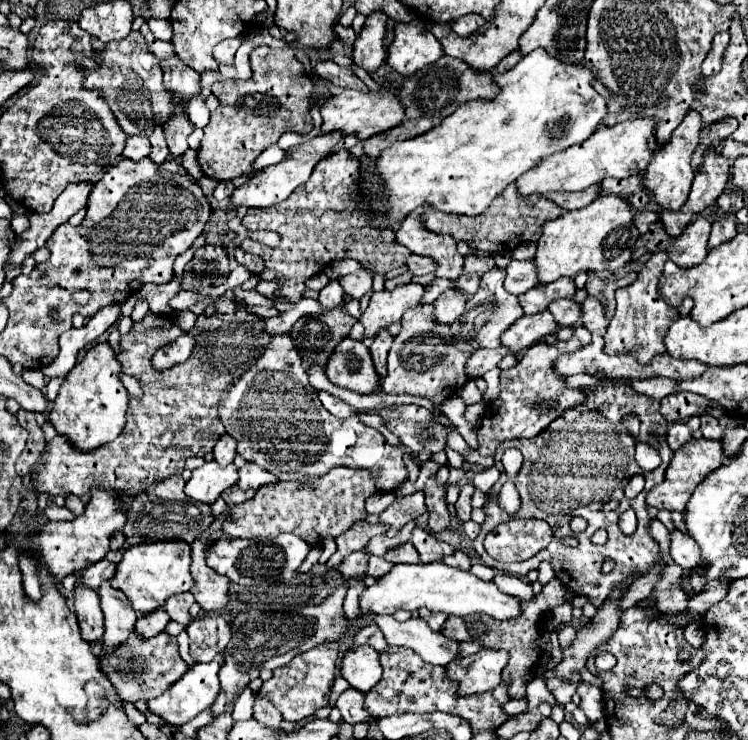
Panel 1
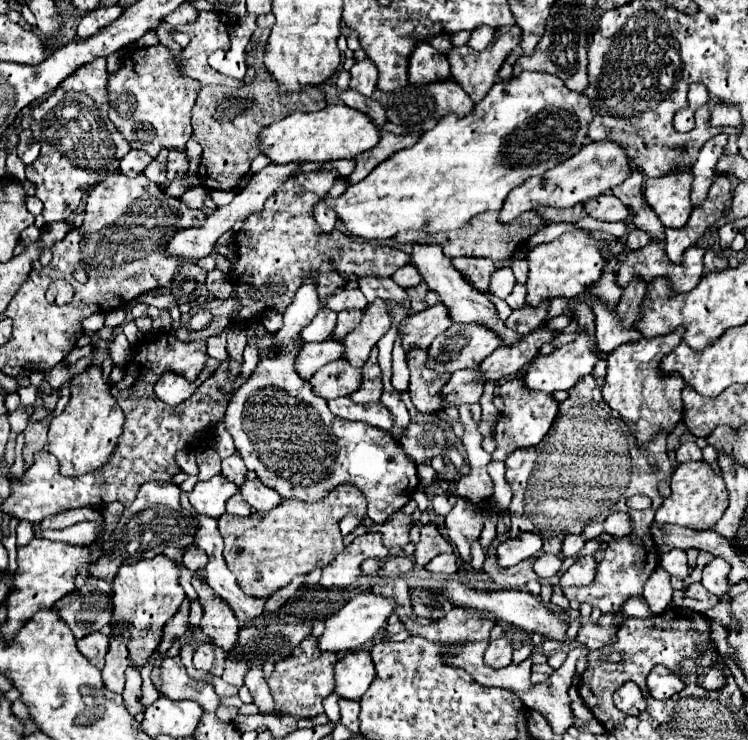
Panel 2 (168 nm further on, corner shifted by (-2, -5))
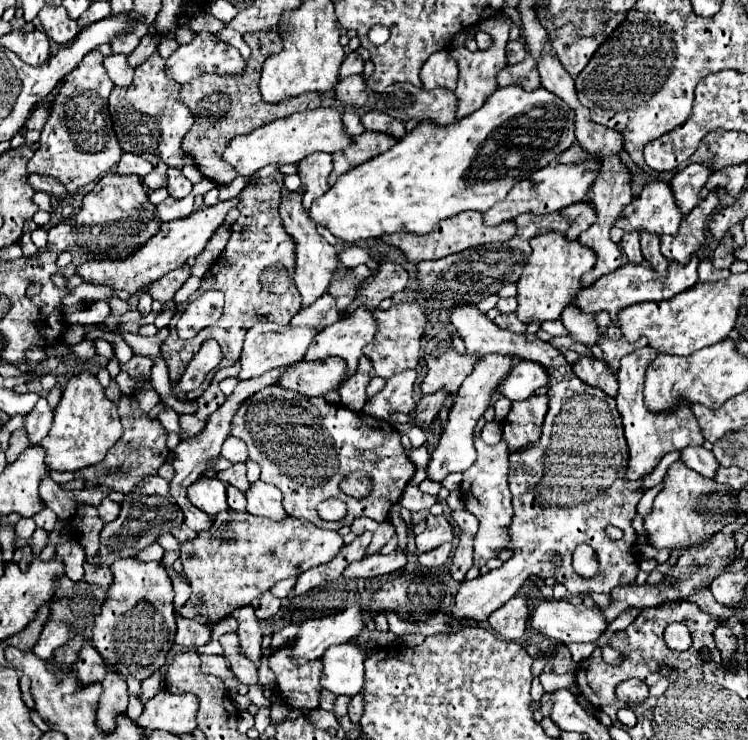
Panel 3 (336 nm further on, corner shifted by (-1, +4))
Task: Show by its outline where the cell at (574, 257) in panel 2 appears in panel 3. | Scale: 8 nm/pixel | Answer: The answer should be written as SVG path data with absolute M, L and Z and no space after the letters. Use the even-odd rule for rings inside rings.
M547 231L543 235L535 235L529 243L533 251L529 255L529 261L525 263L521 279L517 281L517 299L519 299L517 317L523 323L559 319L561 311L577 295L575 285L579 285L581 275L593 269L595 253L589 251L589 247L581 245L577 239L569 241L559 231Z

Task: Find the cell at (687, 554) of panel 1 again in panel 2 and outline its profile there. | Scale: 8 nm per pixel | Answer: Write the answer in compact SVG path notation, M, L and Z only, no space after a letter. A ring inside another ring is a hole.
M714 558L708 562L702 570L702 586L716 596L722 596L728 592L728 564L722 558Z

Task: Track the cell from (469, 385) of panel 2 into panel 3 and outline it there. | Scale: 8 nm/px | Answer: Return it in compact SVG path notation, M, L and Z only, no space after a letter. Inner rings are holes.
M435 391L435 395L423 395L417 403L417 413L415 413L415 419L419 421L419 425L429 427L433 417L443 409L443 405L449 397L451 395L447 395L445 391Z

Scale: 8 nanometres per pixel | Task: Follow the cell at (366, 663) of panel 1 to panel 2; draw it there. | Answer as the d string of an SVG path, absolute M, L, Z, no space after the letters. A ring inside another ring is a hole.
M346 652L334 666L334 692L346 700L360 700L374 680L374 664L370 652Z

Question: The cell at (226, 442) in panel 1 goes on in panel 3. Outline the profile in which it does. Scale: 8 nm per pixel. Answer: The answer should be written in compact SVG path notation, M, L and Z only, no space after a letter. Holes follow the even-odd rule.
M233 463L229 469L219 471L217 477L219 477L221 481L227 481L229 485L237 487L237 489L243 491L243 493L249 489L249 481L247 481L247 477L245 477L245 463Z

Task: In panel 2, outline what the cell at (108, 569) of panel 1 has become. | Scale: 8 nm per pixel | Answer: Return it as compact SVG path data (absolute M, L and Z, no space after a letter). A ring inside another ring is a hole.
M88 578L82 588L64 596L56 606L76 640L106 628L112 622L112 584Z

